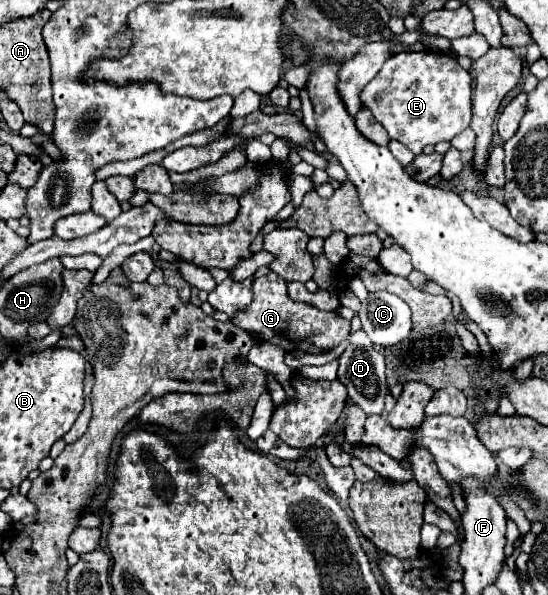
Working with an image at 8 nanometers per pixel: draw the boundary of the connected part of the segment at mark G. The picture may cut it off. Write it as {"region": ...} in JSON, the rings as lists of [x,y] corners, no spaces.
{"region":[[[269,272],[255,278],[253,282],[253,302],[234,315],[230,321],[241,330],[257,336],[261,342],[283,348],[285,352],[307,352],[307,354],[327,354],[339,342],[349,338],[351,322],[345,320],[339,312],[325,312],[307,302],[295,302],[287,294],[287,282]]]}

